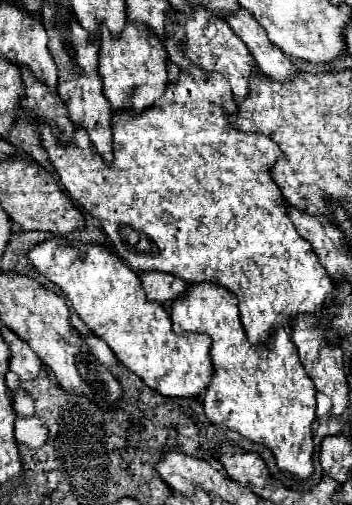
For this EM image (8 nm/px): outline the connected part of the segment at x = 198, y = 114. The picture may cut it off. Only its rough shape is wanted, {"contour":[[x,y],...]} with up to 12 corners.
{"contour":[[179,72],[113,162],[39,138],[135,272],[219,282],[251,344],[323,312],[227,78]]}

